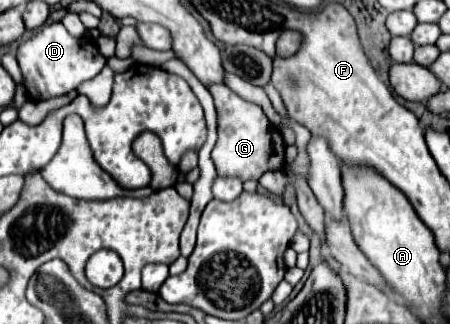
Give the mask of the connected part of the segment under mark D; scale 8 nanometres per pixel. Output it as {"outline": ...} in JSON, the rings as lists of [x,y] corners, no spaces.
{"outline":[[[61,22],[41,26],[29,40],[21,42],[17,48],[17,62],[23,74],[23,86],[31,100],[47,100],[63,96],[69,90],[79,88],[81,82],[95,78],[107,60],[97,50],[97,44],[89,38],[73,38]]]}

